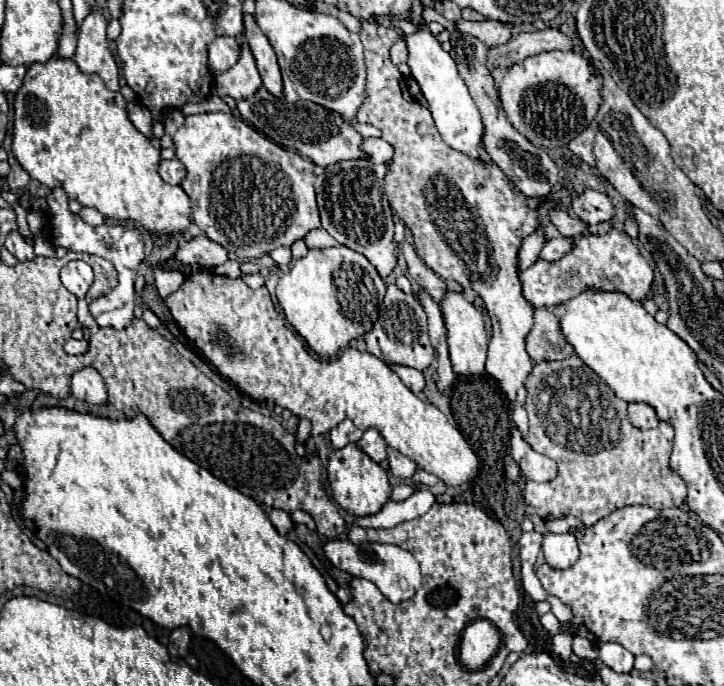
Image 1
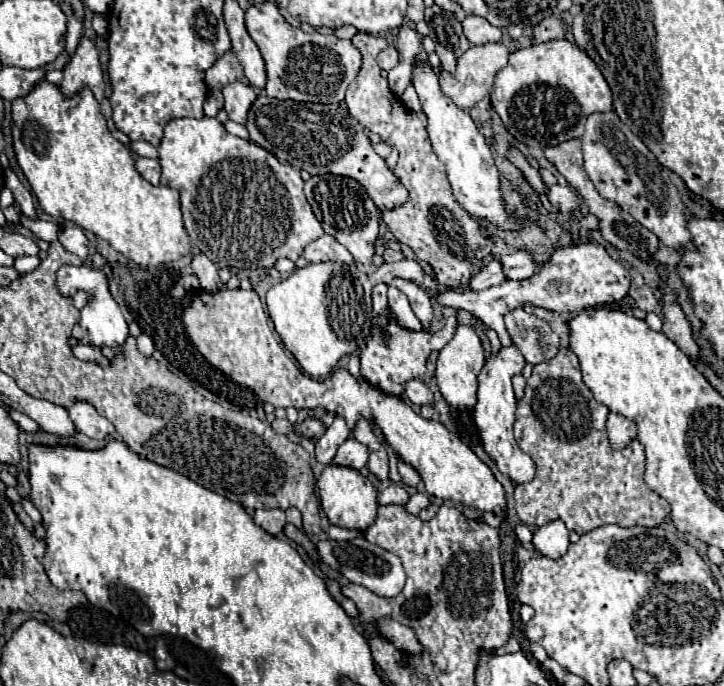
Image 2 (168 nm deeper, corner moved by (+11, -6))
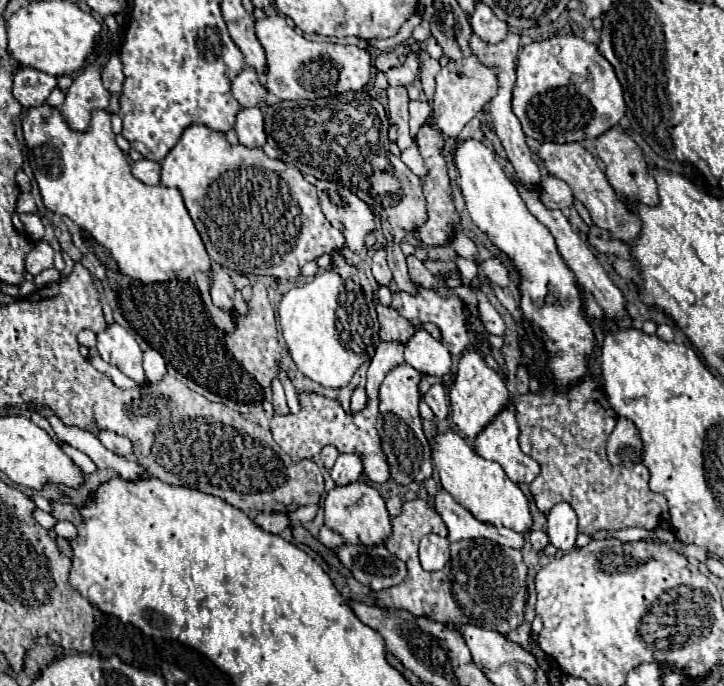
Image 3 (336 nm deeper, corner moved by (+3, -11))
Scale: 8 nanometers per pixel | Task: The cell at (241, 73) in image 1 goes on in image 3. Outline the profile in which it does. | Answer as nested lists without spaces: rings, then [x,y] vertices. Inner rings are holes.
[[[258,106],[254,108],[240,108],[236,114],[236,132],[240,138],[240,144],[244,146],[264,146],[266,134],[264,134],[264,122],[262,122],[262,110]]]

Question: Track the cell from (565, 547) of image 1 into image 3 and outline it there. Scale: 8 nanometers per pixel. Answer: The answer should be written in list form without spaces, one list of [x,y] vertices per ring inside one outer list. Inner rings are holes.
[[[556,504],[556,508],[550,510],[548,514],[548,538],[550,544],[556,546],[562,552],[568,552],[574,548],[578,530],[576,530],[576,512],[572,510],[570,504]]]

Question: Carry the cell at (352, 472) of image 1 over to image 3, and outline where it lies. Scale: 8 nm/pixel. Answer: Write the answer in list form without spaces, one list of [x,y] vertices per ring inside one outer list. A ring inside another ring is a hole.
[[[362,480],[344,486],[334,486],[324,498],[324,516],[326,516],[324,518],[326,526],[332,528],[336,534],[340,534],[348,544],[374,546],[382,544],[392,534],[390,514],[386,510],[380,492]]]

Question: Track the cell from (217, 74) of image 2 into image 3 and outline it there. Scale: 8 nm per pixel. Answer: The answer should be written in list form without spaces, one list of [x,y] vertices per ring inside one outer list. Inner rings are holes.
[[[246,66],[232,80],[232,96],[240,102],[240,106],[262,106],[266,90],[260,86],[258,74]]]

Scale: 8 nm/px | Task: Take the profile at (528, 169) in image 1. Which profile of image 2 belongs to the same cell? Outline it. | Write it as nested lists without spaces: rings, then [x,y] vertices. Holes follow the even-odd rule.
[[[438,5],[426,9],[424,21],[428,23],[428,27],[432,27],[430,37],[436,43],[436,53],[442,61],[442,69],[454,73],[456,59],[470,47],[468,39],[462,33],[460,21],[450,11],[440,9]]]

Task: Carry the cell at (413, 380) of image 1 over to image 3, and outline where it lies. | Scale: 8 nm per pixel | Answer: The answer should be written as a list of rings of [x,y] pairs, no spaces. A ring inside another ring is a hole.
[[[432,384],[430,390],[422,394],[422,400],[432,408],[438,420],[444,420],[448,416],[448,398],[442,384]]]

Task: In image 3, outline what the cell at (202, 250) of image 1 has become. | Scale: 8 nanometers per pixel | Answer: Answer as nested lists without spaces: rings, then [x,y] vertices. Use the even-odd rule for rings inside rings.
[[[224,270],[218,272],[210,272],[208,274],[212,286],[210,286],[210,294],[212,294],[212,302],[214,306],[222,308],[224,312],[232,312],[234,310],[234,284],[230,282],[230,276]]]

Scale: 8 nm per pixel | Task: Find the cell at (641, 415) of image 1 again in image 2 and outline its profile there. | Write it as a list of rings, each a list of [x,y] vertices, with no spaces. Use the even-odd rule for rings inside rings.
[[[608,415],[608,441],[612,449],[624,449],[636,437],[636,425],[622,415]]]

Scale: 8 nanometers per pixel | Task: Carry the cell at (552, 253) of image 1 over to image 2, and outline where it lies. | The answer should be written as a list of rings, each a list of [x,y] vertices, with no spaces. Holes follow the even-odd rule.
[[[514,251],[514,253],[508,253],[508,255],[494,257],[494,259],[500,261],[506,279],[512,279],[512,281],[528,279],[528,277],[532,277],[534,271],[540,267],[540,265],[530,257],[528,251]]]

